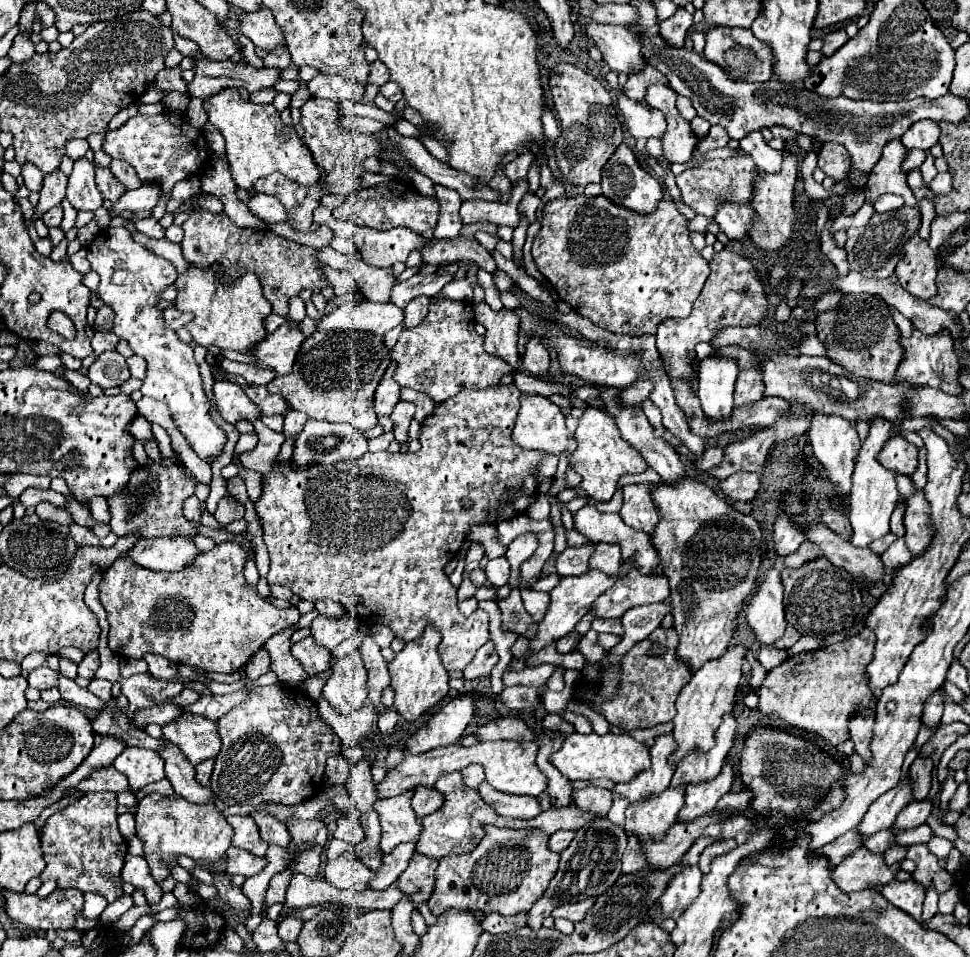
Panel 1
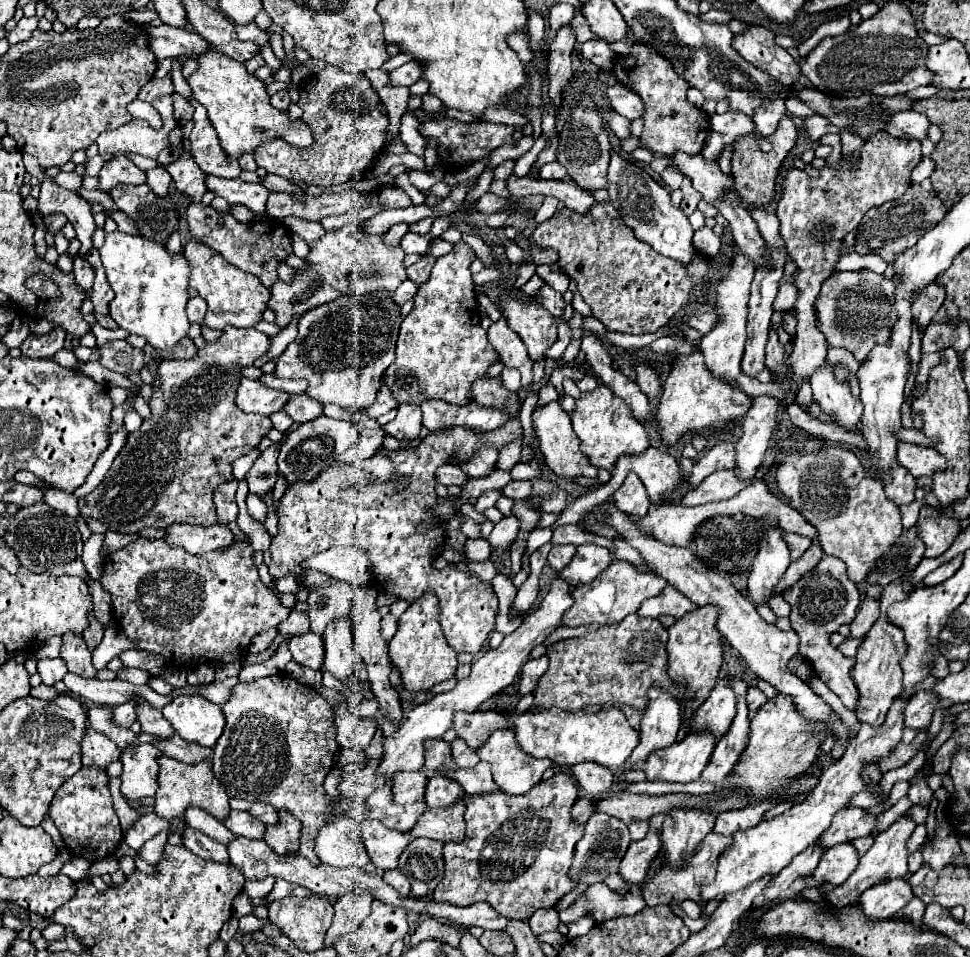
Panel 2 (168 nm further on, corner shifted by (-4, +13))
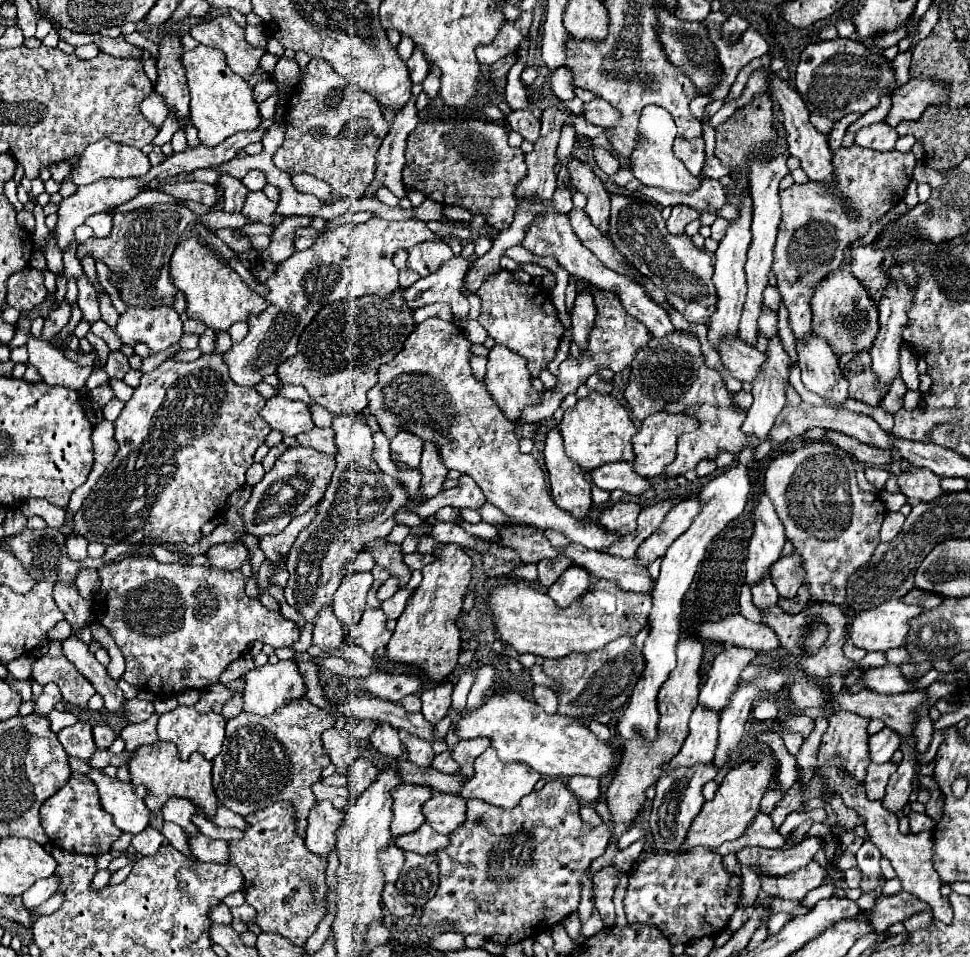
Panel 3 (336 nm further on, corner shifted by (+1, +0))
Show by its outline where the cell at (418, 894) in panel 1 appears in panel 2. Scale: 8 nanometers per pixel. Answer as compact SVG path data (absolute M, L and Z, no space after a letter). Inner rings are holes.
M412 839L400 855L398 869L408 877L412 897L426 897L444 877L442 841Z

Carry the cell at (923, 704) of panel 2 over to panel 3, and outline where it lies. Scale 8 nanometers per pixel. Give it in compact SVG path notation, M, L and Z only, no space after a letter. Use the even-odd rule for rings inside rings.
M883 728L881 732L869 738L869 756L871 756L871 762L875 764L889 762L897 748L899 748L899 736L893 734L893 730L889 728Z

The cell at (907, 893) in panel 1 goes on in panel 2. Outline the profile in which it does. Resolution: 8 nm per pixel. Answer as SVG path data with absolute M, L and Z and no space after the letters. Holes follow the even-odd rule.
M898 877L866 889L866 893L860 895L860 907L870 919L886 919L904 909L912 897L910 883Z

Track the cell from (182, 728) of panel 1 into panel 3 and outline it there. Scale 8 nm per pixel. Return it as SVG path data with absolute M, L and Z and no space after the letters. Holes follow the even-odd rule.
M201 698L193 706L177 706L175 710L161 714L157 722L157 734L159 740L173 742L183 760L189 758L193 752L201 752L207 760L213 760L221 752L221 744L225 738L225 718L211 710L209 698Z

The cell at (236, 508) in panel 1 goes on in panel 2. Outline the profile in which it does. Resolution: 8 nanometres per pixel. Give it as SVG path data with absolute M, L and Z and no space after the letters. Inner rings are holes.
M270 445L262 455L256 459L252 469L246 473L249 493L264 495L270 491L276 483L276 459L278 459L278 449Z

